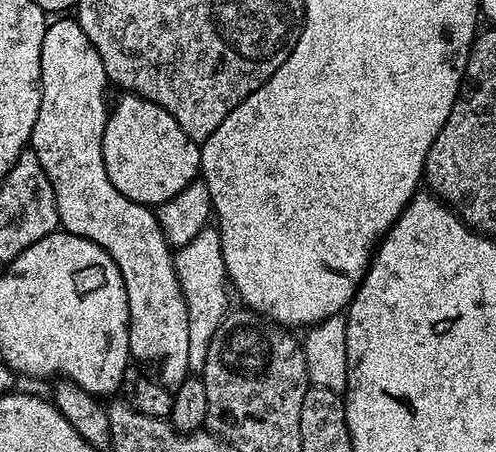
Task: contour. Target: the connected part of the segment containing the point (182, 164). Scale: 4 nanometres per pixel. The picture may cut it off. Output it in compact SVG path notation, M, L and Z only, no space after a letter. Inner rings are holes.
M124 92L119 96L121 98L117 100L116 106L114 102L111 107L102 136L102 160L106 164L106 176L110 176L110 184L114 184L122 196L149 208L158 207L178 196L182 188L197 181L200 174L200 146L190 140L182 128L178 128L178 120L174 120L166 108L136 94Z

